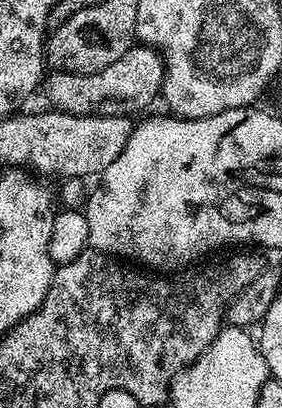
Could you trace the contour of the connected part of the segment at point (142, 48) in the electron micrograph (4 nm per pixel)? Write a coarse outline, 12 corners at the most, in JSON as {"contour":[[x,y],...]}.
{"contour":[[135,45],[91,75],[51,74],[51,108],[129,115],[159,98],[166,64]]}

